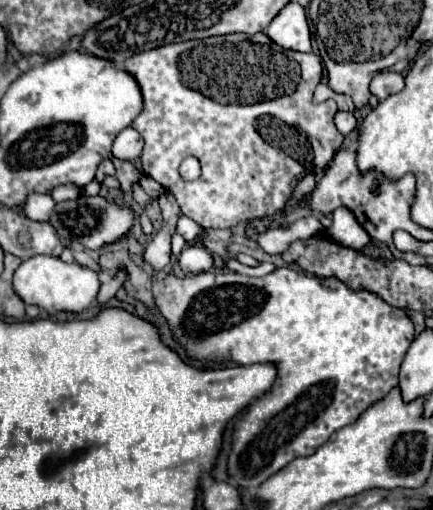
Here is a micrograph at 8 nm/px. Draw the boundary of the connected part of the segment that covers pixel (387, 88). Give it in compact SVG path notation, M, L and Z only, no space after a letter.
M379 72L371 80L371 94L375 94L379 100L385 100L387 96L401 92L403 86L405 86L403 74L397 74L397 72Z

